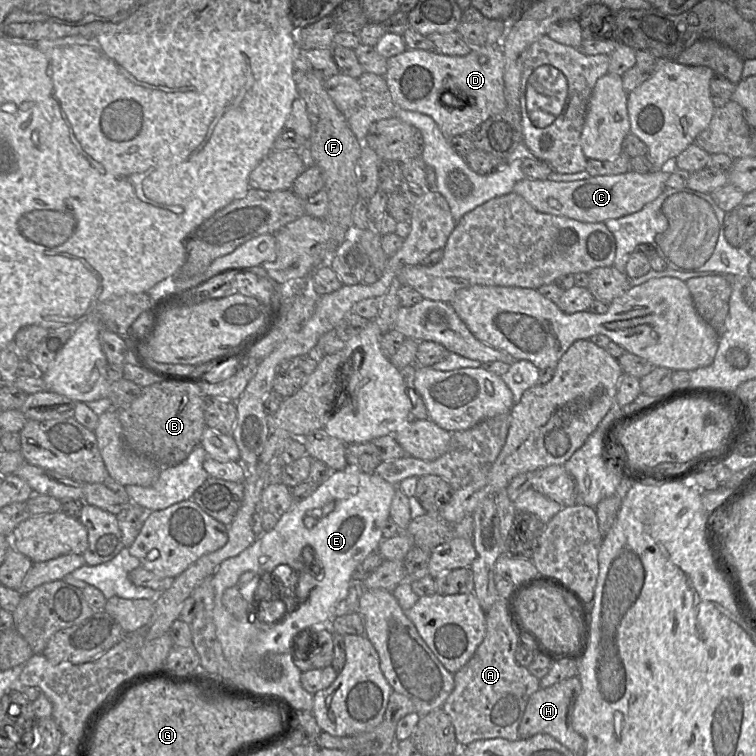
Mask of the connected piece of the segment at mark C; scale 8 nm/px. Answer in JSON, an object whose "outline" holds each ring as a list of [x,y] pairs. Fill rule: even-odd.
{"outline":[[[671,164],[647,173],[630,169],[622,174],[591,176],[569,182],[524,178],[514,185],[513,192],[542,213],[565,216],[582,222],[605,222],[637,212],[655,200],[667,187],[666,181],[670,173]]]}

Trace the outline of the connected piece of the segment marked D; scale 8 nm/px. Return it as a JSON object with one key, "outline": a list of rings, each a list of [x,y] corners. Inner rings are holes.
{"outline":[[[500,45],[472,47],[464,56],[444,55],[434,50],[406,49],[387,59],[384,77],[388,95],[398,109],[430,116],[449,139],[472,131],[507,108],[504,54]],[[445,92],[450,92],[458,100],[456,107],[442,103],[441,96]]]}

